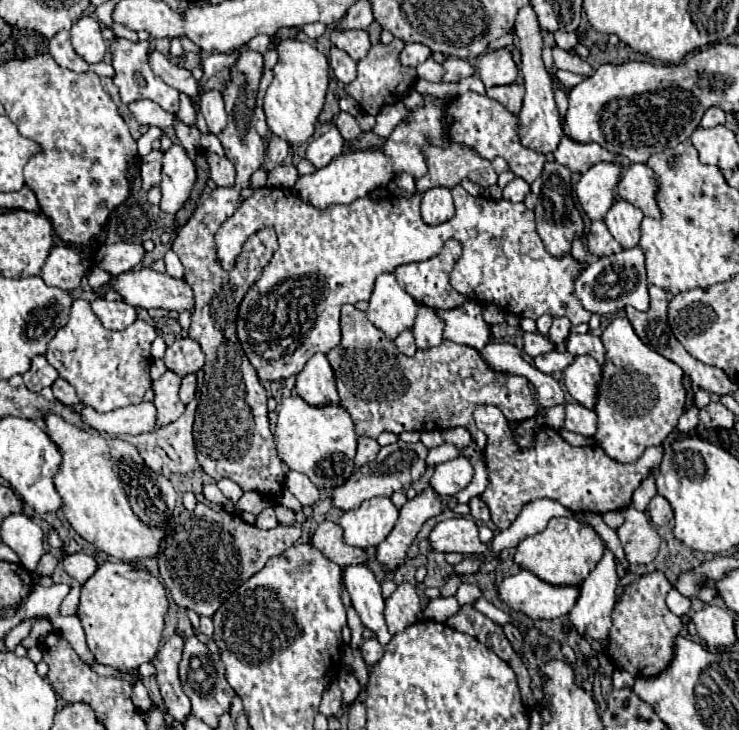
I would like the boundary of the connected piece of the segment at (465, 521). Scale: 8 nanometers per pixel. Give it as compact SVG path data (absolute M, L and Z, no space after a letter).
M450 518L434 526L430 542L438 552L484 554L488 546L478 538L476 522L472 518Z

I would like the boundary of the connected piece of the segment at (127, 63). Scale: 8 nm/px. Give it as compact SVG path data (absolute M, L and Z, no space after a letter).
M114 38L112 40L112 66L116 70L116 76L114 76L114 84L118 86L120 90L120 98L124 104L130 104L134 100L142 100L142 98L148 98L156 104L160 104L166 112L172 112L176 114L178 112L178 90L174 90L172 86L164 84L162 78L158 78L150 66L148 66L148 48L150 44L148 42L130 42L126 38Z

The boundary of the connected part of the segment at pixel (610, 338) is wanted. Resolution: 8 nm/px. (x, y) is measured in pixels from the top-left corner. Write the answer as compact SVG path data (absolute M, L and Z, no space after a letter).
M614 318L602 332L606 364L594 412L598 414L596 444L618 462L636 462L646 448L660 446L676 428L682 412L686 390L682 386L682 368L650 350L634 332L628 318Z

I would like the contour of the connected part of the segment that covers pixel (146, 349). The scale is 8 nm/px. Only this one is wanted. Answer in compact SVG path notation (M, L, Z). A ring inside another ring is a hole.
M74 300L68 324L62 326L50 340L46 360L58 370L60 378L76 388L78 398L98 412L110 412L122 406L140 404L144 392L150 388L150 344L156 330L144 320L136 320L128 328L114 332L106 330L92 312L88 300Z

